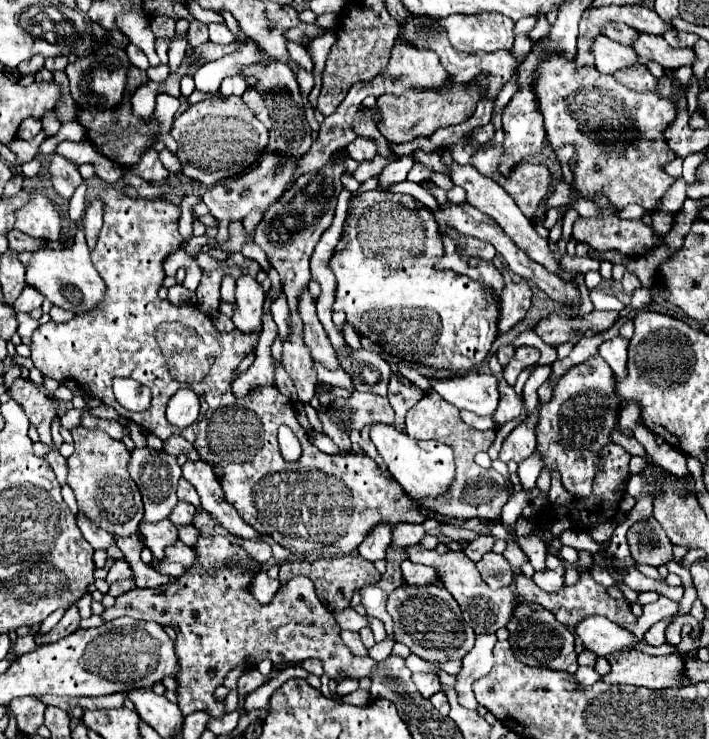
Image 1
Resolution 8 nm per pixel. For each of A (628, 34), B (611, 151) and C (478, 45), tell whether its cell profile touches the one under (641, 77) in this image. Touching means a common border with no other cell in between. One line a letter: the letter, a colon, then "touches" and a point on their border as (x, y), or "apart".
A: apart
B: touches (628, 87)
C: apart

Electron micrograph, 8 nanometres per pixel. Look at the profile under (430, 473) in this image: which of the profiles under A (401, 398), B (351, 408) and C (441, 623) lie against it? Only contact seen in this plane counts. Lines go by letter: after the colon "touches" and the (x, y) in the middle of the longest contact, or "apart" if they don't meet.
A: touches (397, 428)
B: touches (381, 422)
C: apart

